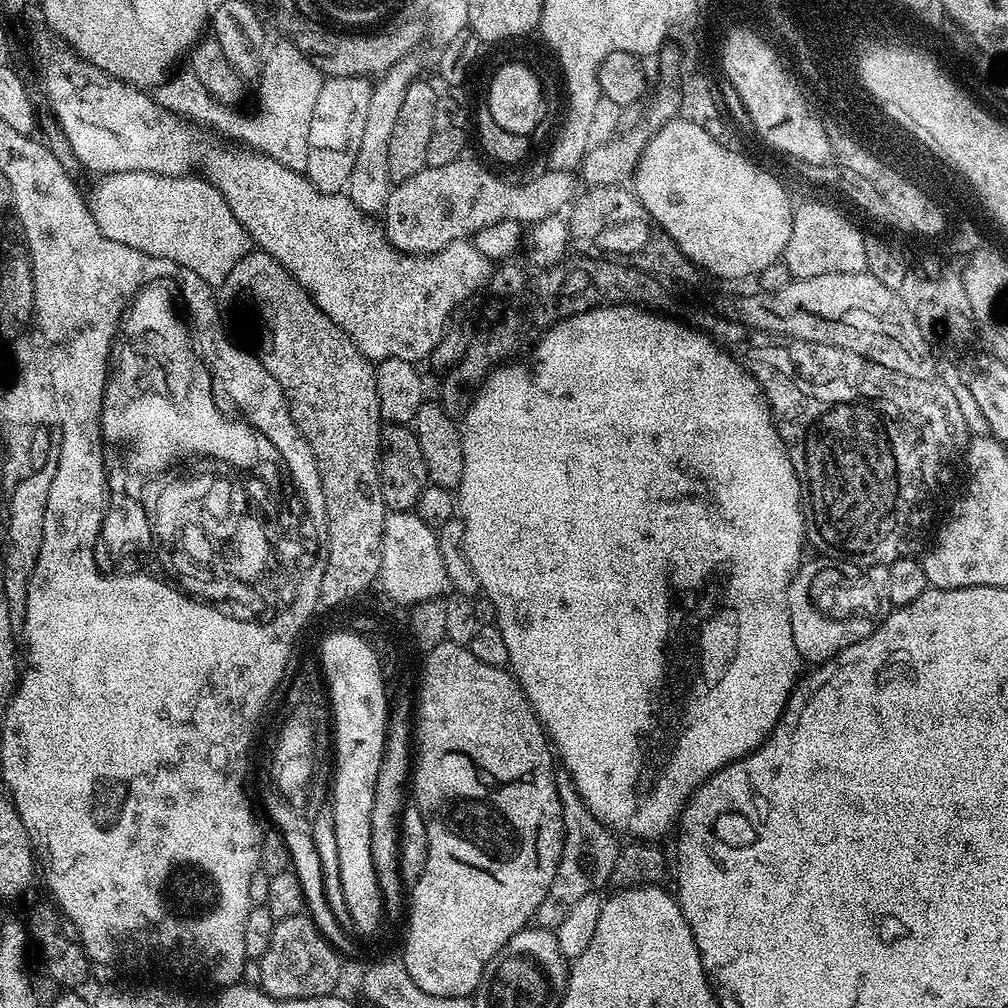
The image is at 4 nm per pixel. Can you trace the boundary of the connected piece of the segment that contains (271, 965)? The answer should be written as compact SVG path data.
M301 914L282 918L276 921L274 934L270 934L270 946L266 946L266 954L262 954L258 961L260 965L259 987L266 994L279 1000L297 1000L298 998L318 998L335 993L334 982L338 982L339 966L342 957L332 944L320 932L319 926L312 921L311 915Z

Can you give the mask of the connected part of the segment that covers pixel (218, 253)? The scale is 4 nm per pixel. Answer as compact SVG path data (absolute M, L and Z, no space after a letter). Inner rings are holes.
M110 172L101 175L97 180L100 181L93 186L92 193L87 193L86 196L88 209L102 235L106 238L110 238L114 242L122 242L122 246L134 246L134 250L142 250L142 254L166 258L170 262L174 262L186 270L194 270L194 274L198 274L198 278L202 278L202 282L206 282L213 286L223 285L226 274L230 274L232 267L234 267L234 265L236 265L250 250L248 231L238 222L238 218L234 218L230 206L218 202L216 187L210 183L210 181L201 178L199 175L185 174L182 176L159 176L153 172Z

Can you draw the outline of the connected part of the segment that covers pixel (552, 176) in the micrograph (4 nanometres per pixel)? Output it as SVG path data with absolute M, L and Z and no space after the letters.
M461 158L447 166L425 167L413 177L399 181L389 191L382 213L382 227L397 250L412 256L428 256L500 221L533 224L559 215L562 208L575 199L578 190L573 171L547 169L520 186L468 159Z

